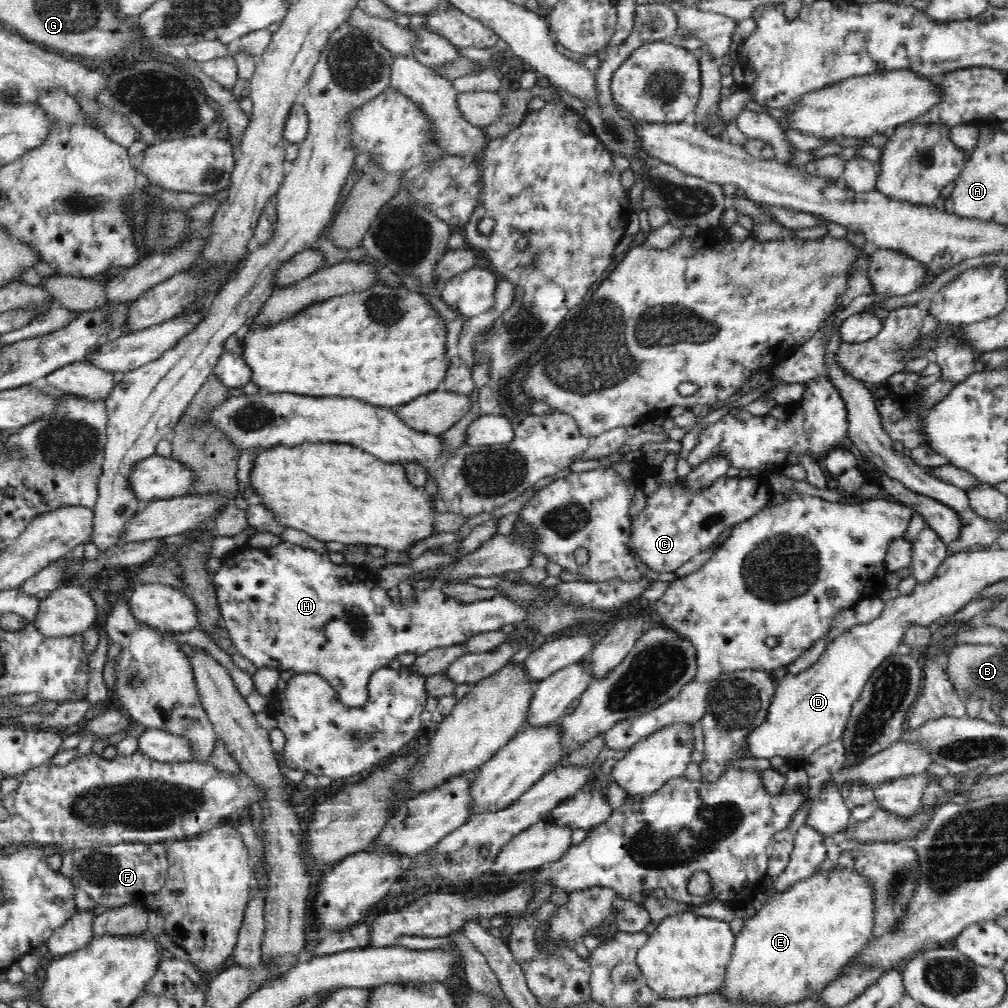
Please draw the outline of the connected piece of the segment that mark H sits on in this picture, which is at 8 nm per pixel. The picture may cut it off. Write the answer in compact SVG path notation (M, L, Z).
M288 542L277 543L275 547L239 547L239 552L231 551L222 559L222 566L214 572L214 587L217 593L217 602L219 603L219 611L223 620L223 626L229 632L229 638L232 639L236 650L244 658L248 658L257 669L262 667L278 668L282 674L284 671L290 670L293 674L300 673L316 673L328 679L332 683L332 687L336 689L338 698L349 707L358 708L367 701L367 684L370 674L376 669L388 667L388 664L400 656L400 654L413 654L422 656L433 648L440 648L445 646L452 646L468 641L470 638L479 635L480 633L500 631L502 626L506 624L520 623L527 616L527 612L518 605L510 603L502 596L492 596L486 600L474 600L474 602L461 602L448 594L441 592L441 588L431 587L424 589L416 594L414 600L410 602L402 602L400 596L396 598L388 597L388 590L380 588L378 582L374 582L373 590L370 590L370 582L372 576L360 576L358 574L357 565L342 563L334 564L332 560L328 559L328 555L313 551L312 548L300 547L300 544L293 544Z

